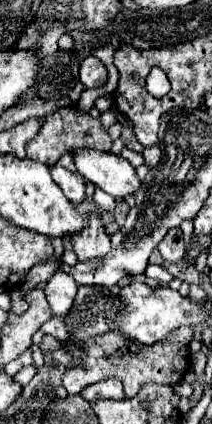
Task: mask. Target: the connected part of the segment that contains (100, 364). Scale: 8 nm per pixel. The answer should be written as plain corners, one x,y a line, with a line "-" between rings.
182,326
182,330
176,330
174,334
170,334
166,342
158,342
154,346
132,342
120,332
110,332
98,338
98,342
90,342
90,346
86,346
86,350
90,350
90,356
82,366
74,370
66,370
62,386
68,390
68,394
80,394
80,390
84,390
86,386
112,376
124,384
126,398
134,398
134,394
138,394
146,382
176,386
184,378
184,374
190,370
188,344
192,342
192,338
194,338
194,332
188,326

